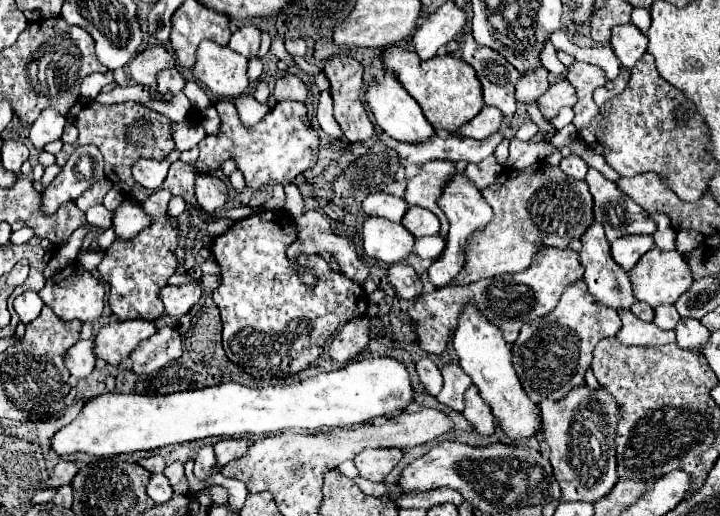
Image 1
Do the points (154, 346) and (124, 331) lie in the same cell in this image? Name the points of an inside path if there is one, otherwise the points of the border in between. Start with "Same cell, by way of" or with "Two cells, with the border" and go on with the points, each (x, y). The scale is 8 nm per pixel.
Two cells, with the border (130, 357), (132, 350), (142, 340), (147, 340), (150, 336), (153, 336), (157, 330)

